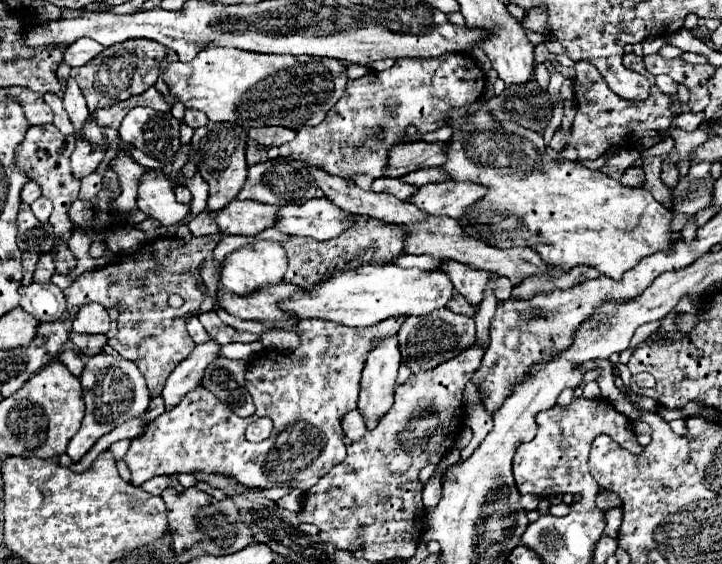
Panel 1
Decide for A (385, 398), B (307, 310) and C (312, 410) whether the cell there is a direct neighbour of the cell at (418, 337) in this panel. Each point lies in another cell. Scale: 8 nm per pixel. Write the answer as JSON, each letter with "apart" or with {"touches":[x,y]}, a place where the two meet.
{"A":{"touches":[398,347]},"B":{"touches":[426,314]},"C":{"touches":[401,324]}}

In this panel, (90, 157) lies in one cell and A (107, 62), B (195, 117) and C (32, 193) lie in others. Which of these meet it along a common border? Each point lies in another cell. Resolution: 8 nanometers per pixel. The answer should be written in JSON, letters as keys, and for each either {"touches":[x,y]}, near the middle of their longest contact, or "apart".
{"A":"apart","B":"apart","C":"apart"}

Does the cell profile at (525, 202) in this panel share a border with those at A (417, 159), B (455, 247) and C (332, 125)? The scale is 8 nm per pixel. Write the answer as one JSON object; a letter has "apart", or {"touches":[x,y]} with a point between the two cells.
{"A":{"touches":[446,154]},"B":{"touches":[498,246]},"C":{"touches":[456,109]}}

